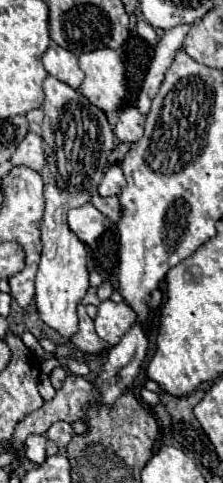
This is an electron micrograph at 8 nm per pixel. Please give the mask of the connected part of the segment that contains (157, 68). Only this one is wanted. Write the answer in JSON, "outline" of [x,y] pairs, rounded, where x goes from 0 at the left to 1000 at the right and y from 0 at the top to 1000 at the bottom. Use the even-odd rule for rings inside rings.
{"outline":[[[816,52],[816,56],[780,56],[762,64],[735,64],[735,77],[700,93],[700,114],[691,114],[691,122],[673,130],[664,155],[646,164],[646,176],[637,176],[619,209],[610,209],[610,217],[619,217],[619,226],[628,226],[637,238],[664,238],[673,213],[682,213],[682,205],[691,205],[691,197],[700,197],[726,164],[735,164],[744,143],[771,130],[771,118],[789,114],[798,97],[816,97],[843,60],[852,60],[852,52]]]}

